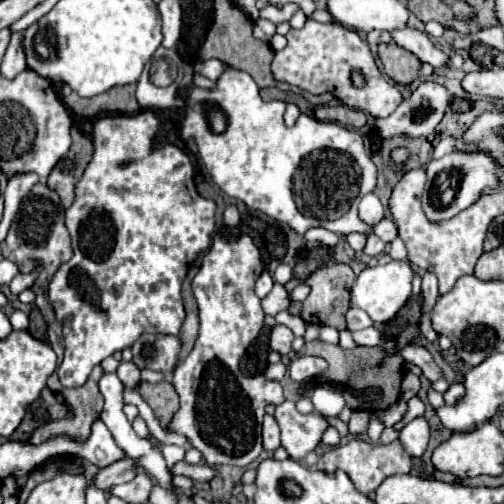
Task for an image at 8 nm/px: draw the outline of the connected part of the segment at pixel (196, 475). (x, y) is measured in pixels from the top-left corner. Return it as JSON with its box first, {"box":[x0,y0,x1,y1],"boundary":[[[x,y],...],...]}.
{"box":[171,461,217,483],"boundary":[[[185,461],[177,463],[171,473],[181,473],[181,475],[187,475],[191,477],[193,481],[199,481],[199,483],[209,483],[213,477],[217,477],[217,471],[215,467],[209,467],[209,465],[185,465]]]}

